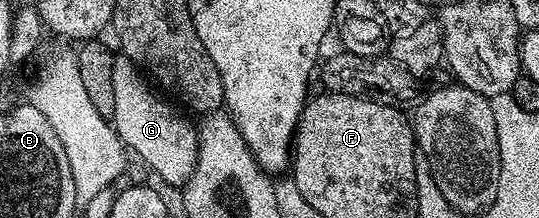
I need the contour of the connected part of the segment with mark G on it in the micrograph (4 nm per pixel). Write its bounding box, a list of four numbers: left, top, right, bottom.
[110,55,197,186]

